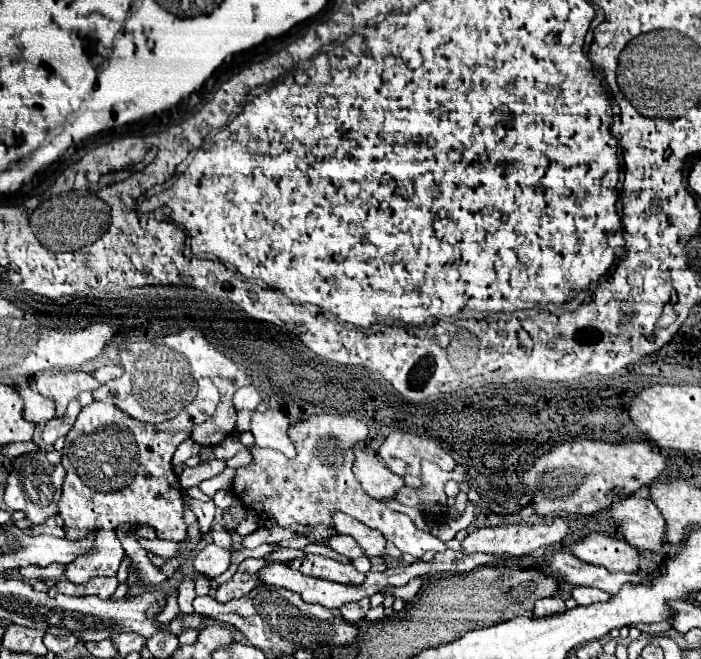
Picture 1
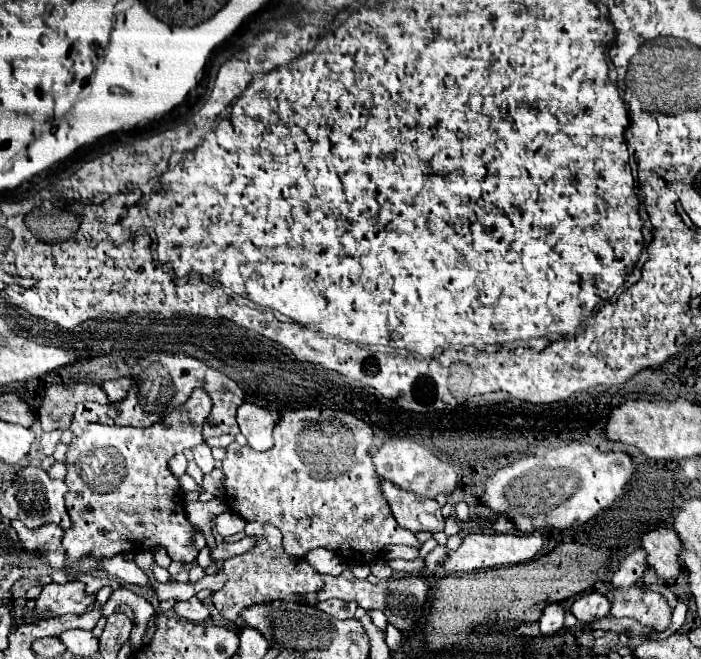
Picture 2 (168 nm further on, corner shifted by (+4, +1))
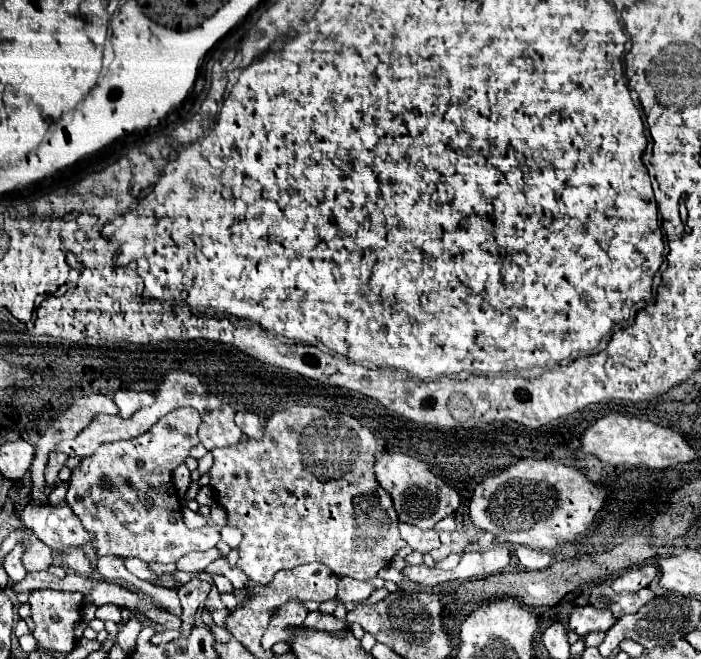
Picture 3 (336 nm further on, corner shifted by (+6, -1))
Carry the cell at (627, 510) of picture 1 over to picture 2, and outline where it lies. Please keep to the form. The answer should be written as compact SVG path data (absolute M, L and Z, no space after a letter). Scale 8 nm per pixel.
M656 526L642 536L642 548L646 550L646 562L656 570L664 580L670 580L680 574L680 540L676 532L668 526Z

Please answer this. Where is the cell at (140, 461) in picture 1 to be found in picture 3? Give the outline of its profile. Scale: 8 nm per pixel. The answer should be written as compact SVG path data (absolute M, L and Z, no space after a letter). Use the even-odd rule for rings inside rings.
M176 408L160 418L146 434L126 442L102 444L96 454L84 458L80 466L74 468L66 502L82 520L84 528L94 532L98 556L136 556L144 562L158 560L168 564L188 552L204 552L218 544L220 530L214 526L188 530L172 484L172 470L182 464L190 448L200 442L196 434L198 426L200 416L194 408ZM136 504L142 508L136 508Z

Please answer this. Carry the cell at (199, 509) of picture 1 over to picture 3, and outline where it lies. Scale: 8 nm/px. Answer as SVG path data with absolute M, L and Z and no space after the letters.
M192 578L188 584L184 584L178 590L178 598L182 604L182 628L180 628L180 638L188 638L192 628L194 628L194 614L198 610L198 606L204 604L208 592L212 588L212 582L200 580L200 578Z

